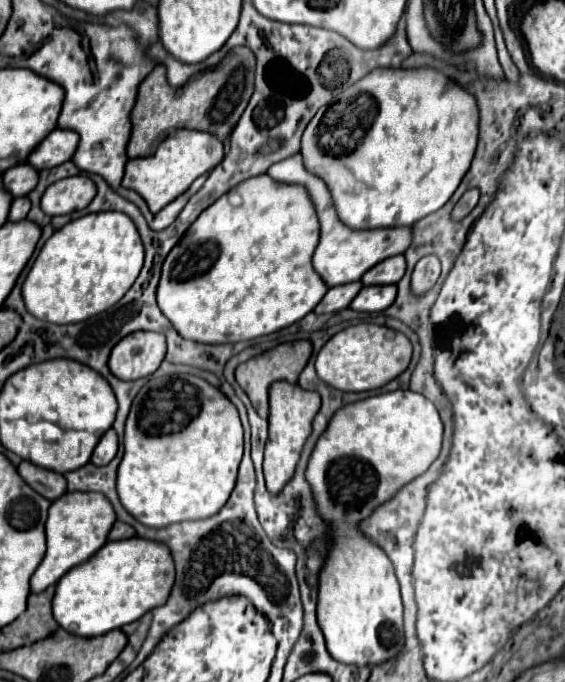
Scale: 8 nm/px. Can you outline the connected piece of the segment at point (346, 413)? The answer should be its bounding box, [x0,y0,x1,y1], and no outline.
[308,389,444,665]

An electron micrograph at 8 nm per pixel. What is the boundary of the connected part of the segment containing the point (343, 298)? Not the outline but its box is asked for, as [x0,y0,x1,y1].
[314,283,362,315]

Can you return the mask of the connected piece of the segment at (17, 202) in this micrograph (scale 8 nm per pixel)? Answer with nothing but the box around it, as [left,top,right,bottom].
[8,197,30,221]

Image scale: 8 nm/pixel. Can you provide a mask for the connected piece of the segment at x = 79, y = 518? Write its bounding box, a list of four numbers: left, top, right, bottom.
[30,491,116,593]

